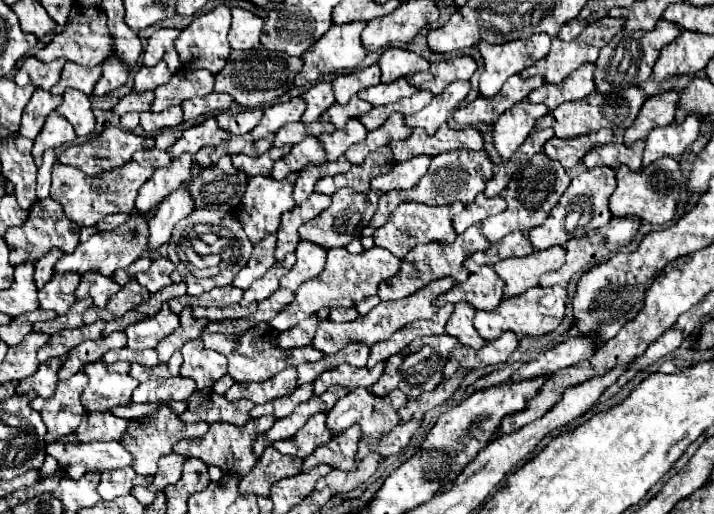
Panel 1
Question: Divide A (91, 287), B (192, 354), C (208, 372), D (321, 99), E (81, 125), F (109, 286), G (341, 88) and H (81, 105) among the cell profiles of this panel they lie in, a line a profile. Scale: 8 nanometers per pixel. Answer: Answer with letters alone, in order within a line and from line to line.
A F
B C
D
E H
G

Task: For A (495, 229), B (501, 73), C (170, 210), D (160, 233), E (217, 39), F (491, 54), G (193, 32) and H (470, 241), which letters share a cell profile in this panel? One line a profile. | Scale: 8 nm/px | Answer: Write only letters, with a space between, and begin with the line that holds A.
A
B F
C D
E G
H

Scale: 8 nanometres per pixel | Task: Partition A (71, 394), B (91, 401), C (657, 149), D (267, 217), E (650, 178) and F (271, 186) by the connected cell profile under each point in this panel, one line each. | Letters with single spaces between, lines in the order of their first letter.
A
B
C
D F
E

